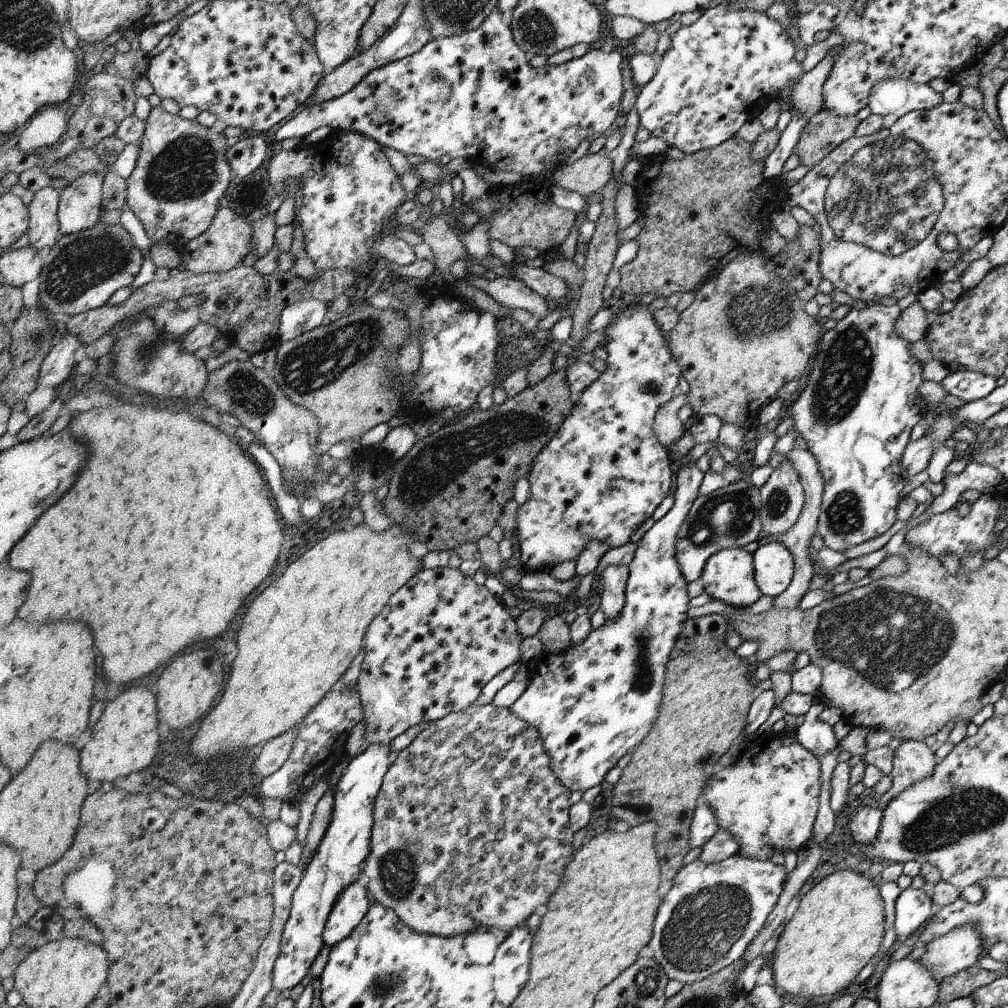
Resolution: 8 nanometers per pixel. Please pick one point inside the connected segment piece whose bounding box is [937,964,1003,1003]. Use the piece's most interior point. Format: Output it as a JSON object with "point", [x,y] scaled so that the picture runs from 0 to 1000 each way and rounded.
{"point":[954,976]}

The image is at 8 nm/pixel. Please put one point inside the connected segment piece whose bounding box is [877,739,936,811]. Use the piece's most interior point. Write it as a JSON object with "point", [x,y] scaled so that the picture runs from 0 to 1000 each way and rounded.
{"point":[906,755]}

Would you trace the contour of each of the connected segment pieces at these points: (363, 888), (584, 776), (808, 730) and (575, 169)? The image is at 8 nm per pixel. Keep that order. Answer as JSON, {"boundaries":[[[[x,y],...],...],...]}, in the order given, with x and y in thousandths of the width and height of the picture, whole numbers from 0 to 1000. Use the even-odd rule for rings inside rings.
{"boundaries":[[[[357,872],[338,885],[330,899],[330,905],[326,907],[325,917],[322,918],[323,938],[329,940],[337,937],[358,917],[368,901],[364,882],[365,878]]],[[[672,458],[672,481],[669,485],[669,501],[661,505],[638,533],[633,537],[628,556],[624,559],[620,601],[610,616],[603,616],[590,625],[574,640],[567,640],[558,648],[540,645],[530,652],[526,660],[525,683],[504,703],[534,724],[542,746],[547,752],[546,760],[556,776],[565,784],[589,782],[599,775],[601,767],[621,747],[628,746],[645,728],[659,694],[659,677],[663,669],[670,635],[681,616],[683,607],[683,578],[671,554],[672,530],[676,526],[684,506],[693,493],[699,470],[689,458],[676,462]]],[[[813,691],[808,692],[804,704],[799,708],[799,716],[788,724],[792,736],[795,736],[800,744],[812,750],[825,746],[832,739],[827,729],[826,719],[812,714],[812,708],[818,700]]],[[[599,149],[592,152],[576,152],[573,159],[562,165],[555,164],[549,173],[549,180],[552,184],[575,191],[575,194],[580,196],[581,200],[589,190],[598,188],[607,177],[607,154],[602,153]]]]}

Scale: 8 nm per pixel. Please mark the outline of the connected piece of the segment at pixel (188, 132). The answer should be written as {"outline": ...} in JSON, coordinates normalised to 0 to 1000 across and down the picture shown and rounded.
{"outline":[[[153,106],[149,116],[144,121],[144,133],[137,141],[138,154],[124,180],[126,181],[126,206],[131,208],[141,220],[145,232],[151,241],[160,238],[169,240],[178,249],[182,249],[188,240],[198,235],[207,227],[211,216],[216,210],[218,196],[222,194],[224,187],[228,185],[228,164],[224,149],[224,137],[221,133],[210,131],[197,121],[181,117],[178,113],[172,114]]]}

